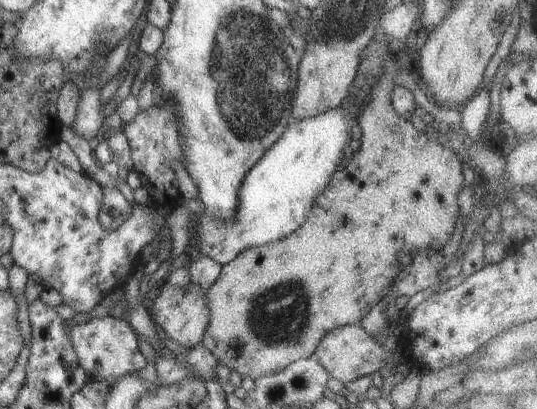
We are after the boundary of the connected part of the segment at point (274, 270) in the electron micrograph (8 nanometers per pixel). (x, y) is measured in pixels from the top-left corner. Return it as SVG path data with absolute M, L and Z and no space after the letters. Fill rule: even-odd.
M388 56L384 62L383 73L377 79L368 94L367 102L362 106L358 117L358 126L361 128L362 137L360 149L353 152L352 158L342 158L337 166L329 184L315 199L308 218L294 232L287 234L276 242L269 242L262 246L251 246L242 251L236 258L226 263L221 268L218 278L207 288L205 297L209 308L209 323L201 343L209 350L218 363L225 364L230 370L237 370L241 376L248 375L252 380L262 375L284 370L289 364L298 359L312 357L320 339L333 328L359 324L360 320L370 312L370 309L386 296L387 288L393 283L402 266L396 259L397 252L404 252L413 256L420 249L432 249L438 251L443 247L454 230L456 220L460 216L458 207L458 193L464 186L464 172L462 157L454 153L448 146L442 146L436 141L428 139L428 134L418 132L412 123L399 115L392 106L391 94L394 90L394 77L398 76L401 68L396 59Z

